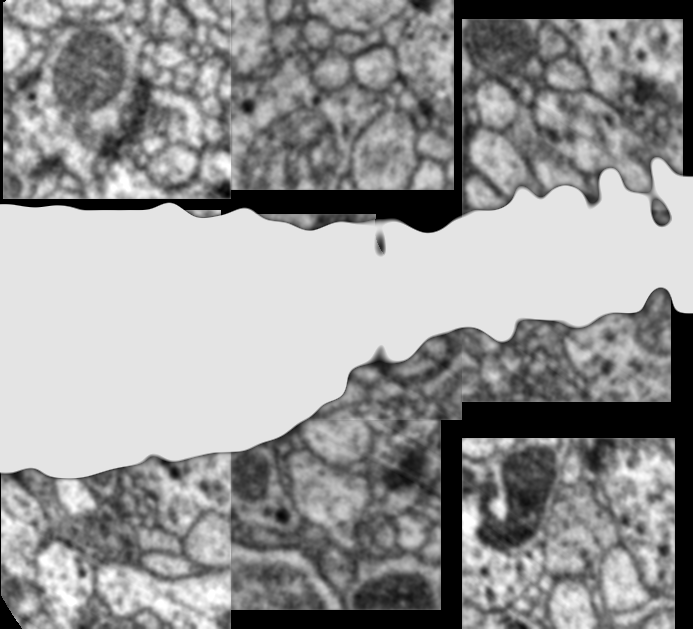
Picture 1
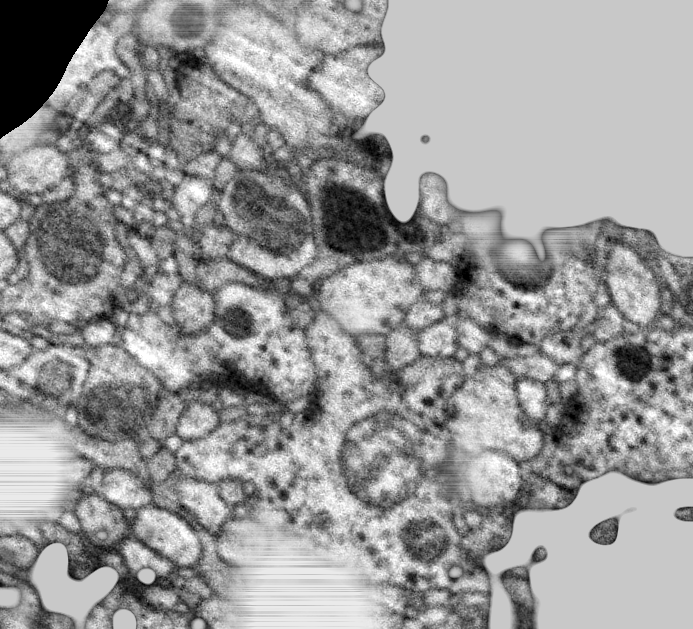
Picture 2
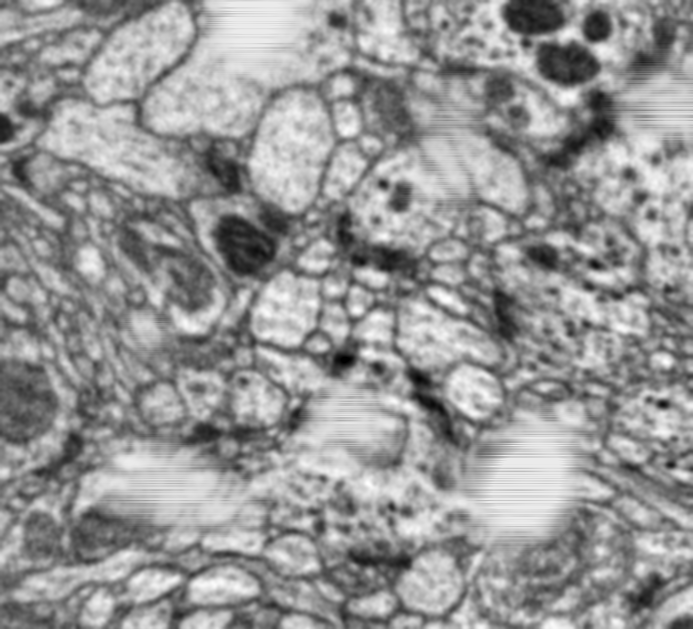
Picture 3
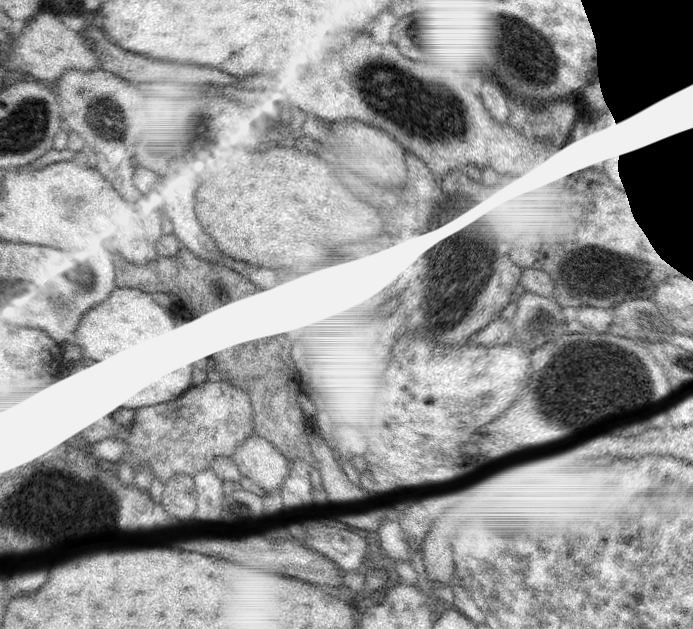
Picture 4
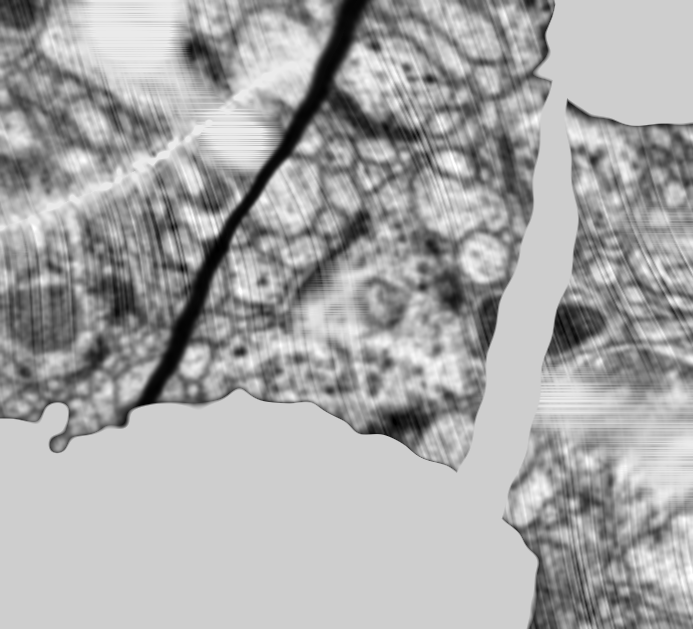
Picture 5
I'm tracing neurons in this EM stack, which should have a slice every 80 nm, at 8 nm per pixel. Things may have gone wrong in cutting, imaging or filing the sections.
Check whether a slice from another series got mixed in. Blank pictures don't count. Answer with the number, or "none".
4

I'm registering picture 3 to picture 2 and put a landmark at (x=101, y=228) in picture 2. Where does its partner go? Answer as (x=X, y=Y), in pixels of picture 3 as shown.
(x=33, y=365)

